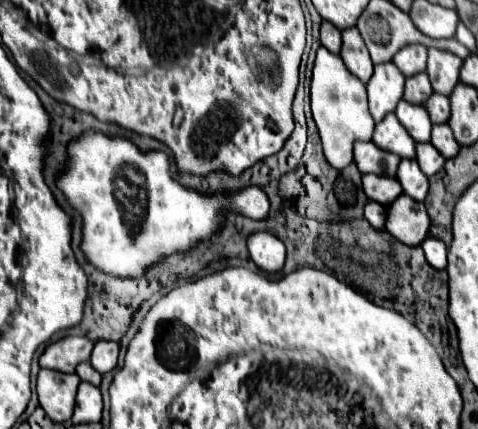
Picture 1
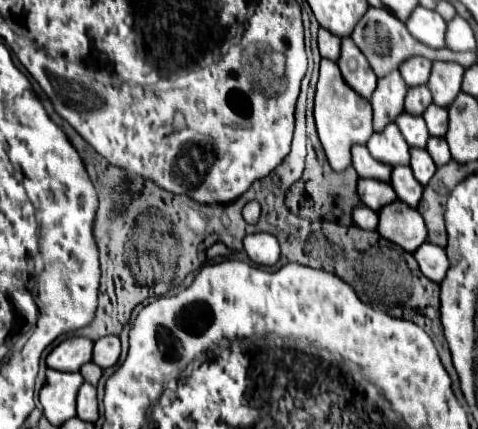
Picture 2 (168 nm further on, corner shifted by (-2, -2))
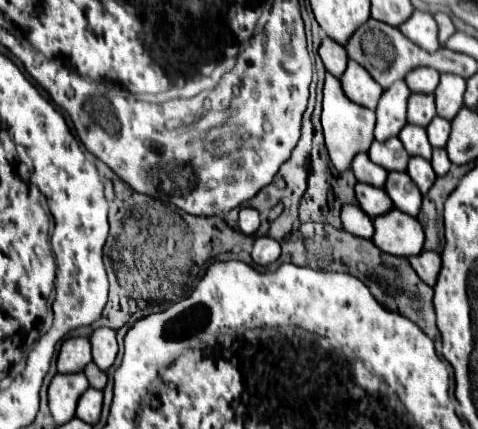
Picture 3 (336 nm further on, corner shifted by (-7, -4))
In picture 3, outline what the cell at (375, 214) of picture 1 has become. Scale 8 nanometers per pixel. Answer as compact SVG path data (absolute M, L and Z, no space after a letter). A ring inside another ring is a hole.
M344 204L342 228L354 236L360 236L360 238L372 238L372 232L374 232L370 216L360 212L360 206L356 206L356 204Z

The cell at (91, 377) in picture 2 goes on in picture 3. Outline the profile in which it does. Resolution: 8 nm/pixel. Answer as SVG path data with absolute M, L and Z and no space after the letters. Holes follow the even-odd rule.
M90 362L90 364L84 368L84 374L86 374L86 378L88 378L88 382L90 382L92 388L104 390L104 386L106 386L106 372L104 372L104 370L100 370L94 362Z

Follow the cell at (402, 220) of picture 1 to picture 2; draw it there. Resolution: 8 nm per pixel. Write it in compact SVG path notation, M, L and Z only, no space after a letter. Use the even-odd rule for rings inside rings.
M395 200L379 210L377 232L401 246L407 252L415 252L427 240L427 226L419 210Z

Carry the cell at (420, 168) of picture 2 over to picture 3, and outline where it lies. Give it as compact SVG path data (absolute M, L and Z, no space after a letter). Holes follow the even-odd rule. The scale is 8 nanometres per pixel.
M418 156L410 158L406 174L408 174L408 176L414 180L414 184L420 188L422 196L432 188L434 180L436 180L436 174L434 174L434 170L432 170L430 162L428 162L428 160L424 160L424 158L418 158Z

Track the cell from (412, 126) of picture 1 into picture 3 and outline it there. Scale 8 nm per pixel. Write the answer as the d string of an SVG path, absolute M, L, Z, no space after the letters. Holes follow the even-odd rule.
M406 124L402 128L402 132L398 134L398 138L402 140L402 144L404 144L404 148L408 150L410 156L420 156L424 160L430 160L432 146L428 144L428 136L424 136L424 128Z

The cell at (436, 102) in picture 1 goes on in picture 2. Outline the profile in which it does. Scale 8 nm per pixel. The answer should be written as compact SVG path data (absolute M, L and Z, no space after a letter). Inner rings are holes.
M431 104L431 106L423 112L423 118L425 118L425 122L427 122L427 128L429 128L429 134L431 134L431 136L445 136L447 124L449 124L447 108L437 106L437 104Z

